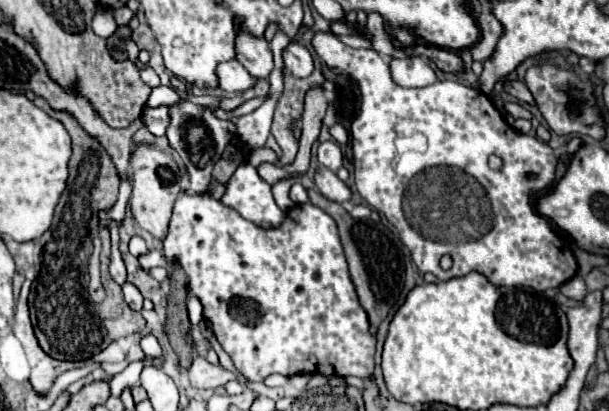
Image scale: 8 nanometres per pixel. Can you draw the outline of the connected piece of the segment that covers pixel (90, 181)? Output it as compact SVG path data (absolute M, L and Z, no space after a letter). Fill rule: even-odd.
M34 99L34 103L40 109L44 109L46 113L54 115L58 121L62 121L62 125L66 127L66 131L72 137L74 151L68 161L70 177L68 177L66 189L60 195L50 229L42 237L42 245L44 245L42 269L40 269L40 275L36 277L36 297L34 297L34 301L30 297L30 301L28 301L30 319L32 319L32 327L34 327L38 345L50 357L60 359L60 361L84 361L94 355L94 323L98 323L98 321L102 323L102 327L106 329L108 341L120 339L130 333L140 333L146 325L146 319L124 303L120 285L108 273L110 233L108 233L108 227L102 227L100 223L98 223L98 227L94 227L94 237L100 237L100 241L102 241L102 283L104 283L108 297L102 303L92 303L86 295L86 277L84 277L86 271L84 269L88 265L88 255L92 253L92 239L90 239L90 249L78 245L80 243L80 225L78 225L80 221L76 221L76 219L98 219L98 211L110 209L118 199L120 177L118 177L118 171L116 171L110 155L106 153L106 149L98 143L98 139L88 135L68 111L54 111L52 107L48 107L48 103L44 99ZM38 329L44 333L42 337L38 337Z

